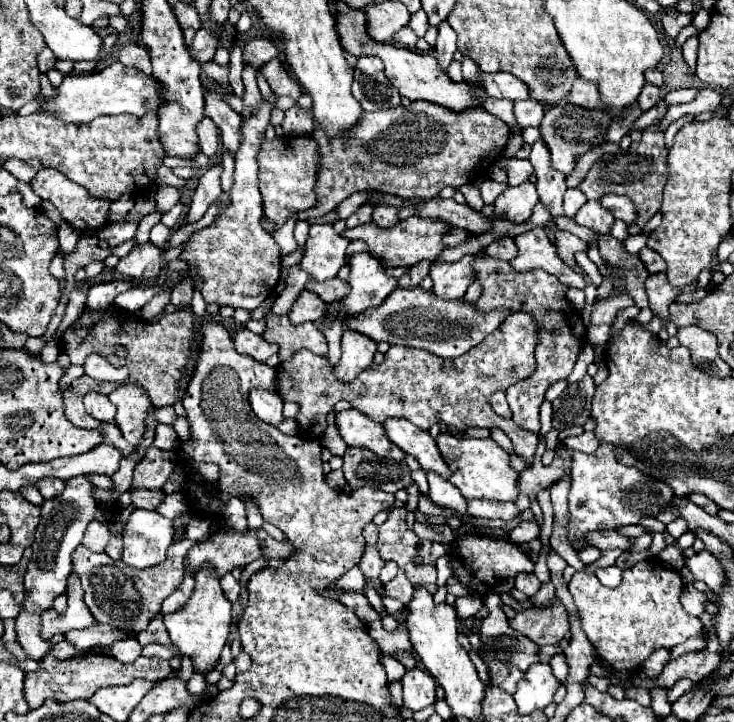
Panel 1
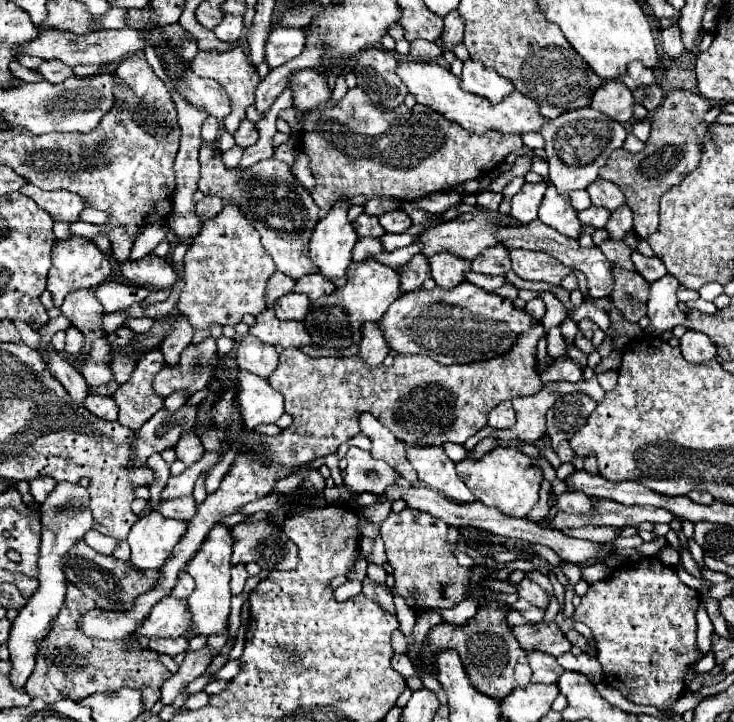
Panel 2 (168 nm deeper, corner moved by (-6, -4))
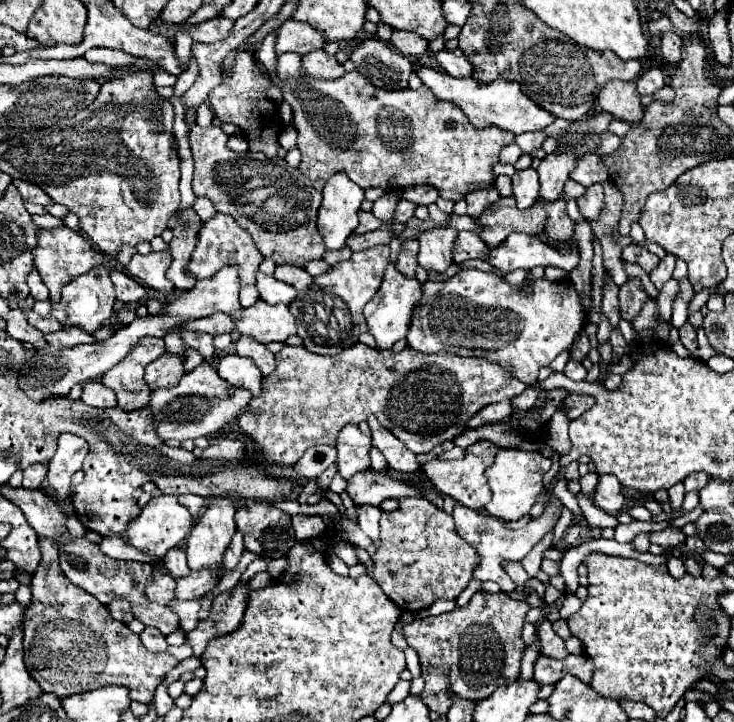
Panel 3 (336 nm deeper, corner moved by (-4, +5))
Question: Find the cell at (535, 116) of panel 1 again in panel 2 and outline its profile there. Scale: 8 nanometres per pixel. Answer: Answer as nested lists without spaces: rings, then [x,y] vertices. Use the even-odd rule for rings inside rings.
[[[401,62],[397,74],[401,76],[403,84],[409,88],[409,92],[417,98],[419,104],[429,106],[431,110],[443,114],[447,120],[457,122],[473,134],[485,134],[489,130],[499,130],[507,134],[527,134],[539,132],[541,126],[547,122],[545,118],[541,118],[537,102],[523,96],[521,92],[511,92],[499,104],[491,104],[483,96],[461,90],[459,78],[451,70],[439,66],[437,62]]]

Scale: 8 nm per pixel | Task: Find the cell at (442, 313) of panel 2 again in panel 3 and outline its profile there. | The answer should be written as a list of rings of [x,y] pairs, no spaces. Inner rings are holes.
[[[461,269],[447,281],[423,283],[423,295],[415,305],[411,327],[407,331],[407,345],[423,353],[449,351],[463,357],[485,357],[499,361],[503,365],[511,365],[511,371],[515,371],[513,375],[517,379],[525,381],[527,385],[535,385],[539,369],[547,367],[563,349],[571,347],[585,321],[587,313],[581,307],[579,295],[571,281],[551,283],[547,279],[539,279],[533,287],[533,293],[525,295],[525,291],[513,291],[501,275],[483,273],[479,269]]]

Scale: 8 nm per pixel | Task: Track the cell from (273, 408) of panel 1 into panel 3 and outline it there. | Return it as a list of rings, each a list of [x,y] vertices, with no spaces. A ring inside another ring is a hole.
[[[225,355],[217,363],[217,373],[221,379],[225,379],[233,387],[243,387],[251,391],[251,395],[259,395],[263,391],[263,377],[259,375],[259,369],[255,363],[247,357],[239,355]]]

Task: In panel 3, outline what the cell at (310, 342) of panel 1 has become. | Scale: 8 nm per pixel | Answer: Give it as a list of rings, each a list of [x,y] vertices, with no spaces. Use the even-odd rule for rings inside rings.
[[[259,299],[255,305],[239,313],[231,313],[231,317],[237,321],[239,333],[251,335],[265,345],[271,341],[283,343],[295,333],[295,317],[287,305],[269,305]]]

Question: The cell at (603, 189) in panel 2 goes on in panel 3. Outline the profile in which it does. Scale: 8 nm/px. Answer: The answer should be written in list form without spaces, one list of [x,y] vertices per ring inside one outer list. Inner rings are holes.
[[[589,153],[589,155],[579,157],[579,163],[571,171],[571,179],[575,179],[577,183],[585,187],[591,187],[595,183],[603,185],[607,181],[607,167],[601,163],[599,155]]]

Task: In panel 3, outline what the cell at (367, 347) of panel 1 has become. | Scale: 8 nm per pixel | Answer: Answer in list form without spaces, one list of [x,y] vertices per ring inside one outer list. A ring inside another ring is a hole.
[[[405,229],[399,237],[393,237],[393,241],[389,243],[391,247],[391,257],[389,257],[389,265],[383,277],[383,283],[377,291],[377,295],[371,299],[371,303],[367,303],[367,307],[363,309],[369,333],[375,337],[377,349],[391,349],[393,343],[397,343],[399,339],[405,339],[407,329],[409,329],[409,321],[411,321],[411,311],[417,305],[419,297],[421,297],[421,283],[417,279],[407,279],[403,277],[397,267],[395,267],[395,257],[399,257],[399,247],[407,241],[407,239],[417,239],[417,235],[421,235],[421,229]]]

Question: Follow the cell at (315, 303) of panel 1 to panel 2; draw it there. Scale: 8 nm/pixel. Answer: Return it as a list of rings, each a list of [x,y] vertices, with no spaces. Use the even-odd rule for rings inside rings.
[[[289,292],[275,302],[275,314],[279,320],[303,320],[309,310],[309,298]]]

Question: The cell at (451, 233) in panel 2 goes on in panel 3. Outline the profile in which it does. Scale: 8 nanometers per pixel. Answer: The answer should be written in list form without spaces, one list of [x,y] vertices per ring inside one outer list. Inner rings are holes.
[[[499,197],[499,203],[487,207],[479,219],[475,219],[481,227],[479,237],[489,245],[497,247],[507,239],[509,233],[527,233],[537,235],[545,227],[545,211],[541,209],[541,201],[537,201],[529,209],[517,209],[515,197]]]

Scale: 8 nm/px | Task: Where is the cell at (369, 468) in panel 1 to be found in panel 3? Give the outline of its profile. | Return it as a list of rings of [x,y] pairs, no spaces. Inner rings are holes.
[[[357,425],[343,427],[337,437],[337,463],[343,479],[351,479],[351,475],[371,469],[369,449],[371,439],[363,435]]]

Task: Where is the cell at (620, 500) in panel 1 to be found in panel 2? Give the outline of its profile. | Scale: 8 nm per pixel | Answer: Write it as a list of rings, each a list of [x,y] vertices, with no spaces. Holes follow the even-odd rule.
[[[567,492],[557,498],[557,508],[563,512],[579,512],[579,514],[589,514],[593,512],[591,500],[583,492]]]

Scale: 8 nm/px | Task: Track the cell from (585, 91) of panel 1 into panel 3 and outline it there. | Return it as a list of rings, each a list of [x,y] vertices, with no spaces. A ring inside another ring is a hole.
[[[613,79],[607,83],[597,97],[599,109],[611,113],[615,119],[635,123],[643,119],[643,107],[639,103],[639,95],[635,91],[633,81],[619,81]]]

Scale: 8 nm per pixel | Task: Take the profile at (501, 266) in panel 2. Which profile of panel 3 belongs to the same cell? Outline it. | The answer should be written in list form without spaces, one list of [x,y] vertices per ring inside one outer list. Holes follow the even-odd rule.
[[[461,231],[455,241],[453,261],[463,263],[467,259],[487,259],[487,245],[479,239],[477,233]]]

